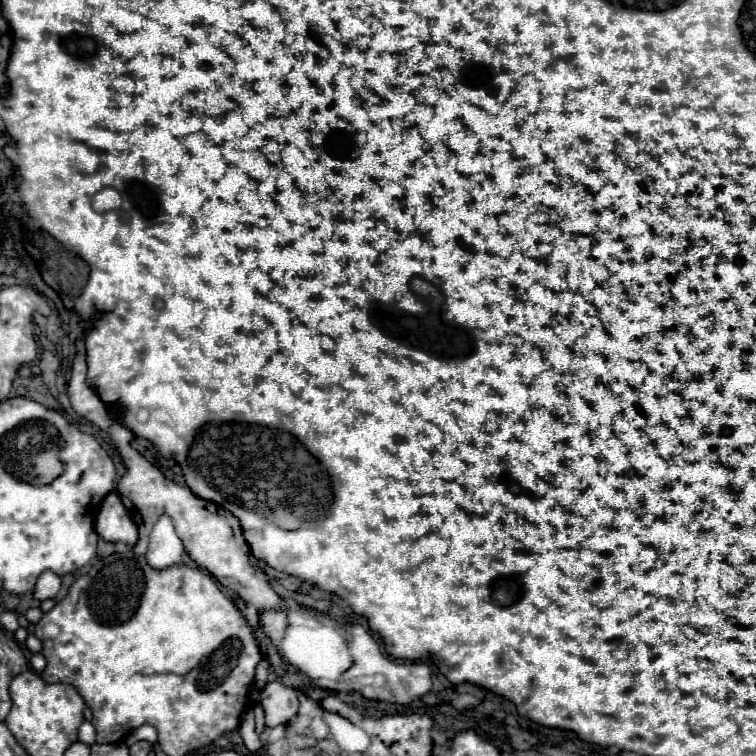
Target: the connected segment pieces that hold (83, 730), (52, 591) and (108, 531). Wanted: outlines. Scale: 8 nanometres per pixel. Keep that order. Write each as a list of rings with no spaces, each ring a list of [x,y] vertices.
[[[83,722],[81,726],[79,726],[79,740],[83,742],[83,744],[95,744],[95,728],[93,728],[93,724],[91,722]]]
[[[45,570],[39,580],[37,580],[37,586],[35,586],[35,592],[33,596],[37,600],[47,600],[47,598],[55,598],[57,592],[61,588],[61,576],[57,576],[55,572],[51,570]]]
[[[117,492],[107,494],[107,498],[97,514],[95,530],[107,542],[125,542],[125,544],[137,542],[135,522],[131,522],[131,516],[127,514],[127,508],[119,500]]]

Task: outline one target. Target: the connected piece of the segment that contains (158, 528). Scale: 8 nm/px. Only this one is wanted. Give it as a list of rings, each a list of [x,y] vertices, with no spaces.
[[[165,514],[157,520],[157,524],[149,536],[149,550],[145,556],[147,556],[149,566],[159,568],[159,570],[181,562],[183,542],[175,534],[171,518],[167,518]]]

